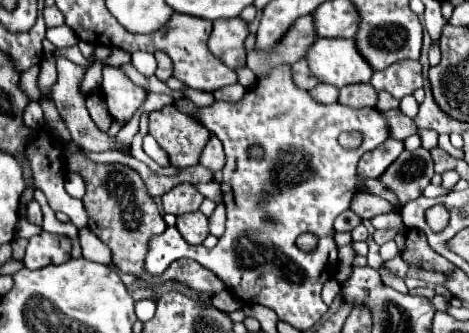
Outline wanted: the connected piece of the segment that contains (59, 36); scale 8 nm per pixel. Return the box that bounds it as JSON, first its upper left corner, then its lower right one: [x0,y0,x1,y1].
[46,25,78,49]

